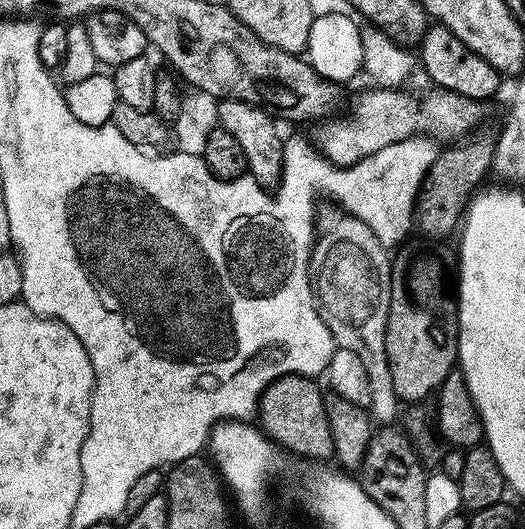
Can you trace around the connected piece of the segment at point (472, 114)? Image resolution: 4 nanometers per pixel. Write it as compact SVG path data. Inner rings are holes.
M375 86L361 93L353 102L347 116L333 116L314 123L309 131L314 147L332 164L347 167L357 164L382 149L398 144L416 134L428 136L437 142L457 142L470 135L483 116L484 105L465 95L446 88L433 88L419 102L418 98L401 88Z

